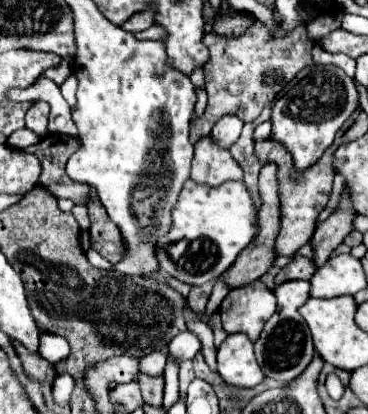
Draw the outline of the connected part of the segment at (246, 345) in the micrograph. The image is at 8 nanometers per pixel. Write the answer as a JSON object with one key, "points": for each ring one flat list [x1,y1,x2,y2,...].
{"points":[[244,333,228,335,218,347,218,373,236,387,254,387,262,383,264,373,254,357,252,341]]}

